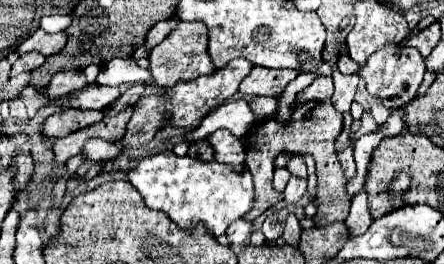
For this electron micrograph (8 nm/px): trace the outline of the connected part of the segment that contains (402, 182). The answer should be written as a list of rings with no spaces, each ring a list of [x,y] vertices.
[[[398,173],[396,177],[394,177],[394,181],[392,181],[392,185],[390,185],[390,193],[392,195],[402,195],[406,189],[408,189],[408,185],[410,185],[410,181],[408,181],[408,175],[406,173]]]

